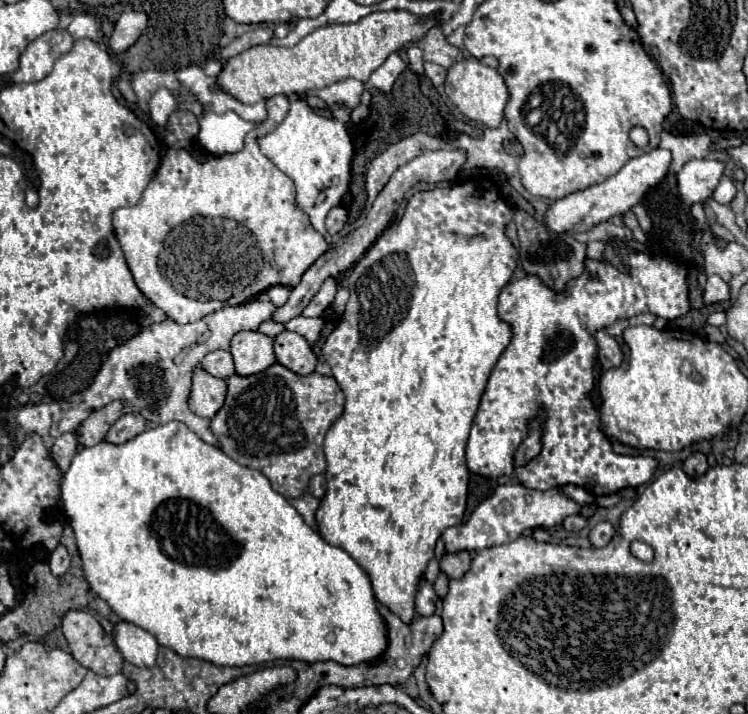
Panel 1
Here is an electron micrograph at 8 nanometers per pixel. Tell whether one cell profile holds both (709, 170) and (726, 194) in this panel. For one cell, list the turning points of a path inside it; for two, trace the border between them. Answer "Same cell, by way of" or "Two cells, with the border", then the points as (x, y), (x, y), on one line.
Two cells, with the border (713, 196), (714, 189), (716, 189), (718, 183), (720, 182), (720, 177), (726, 174)

